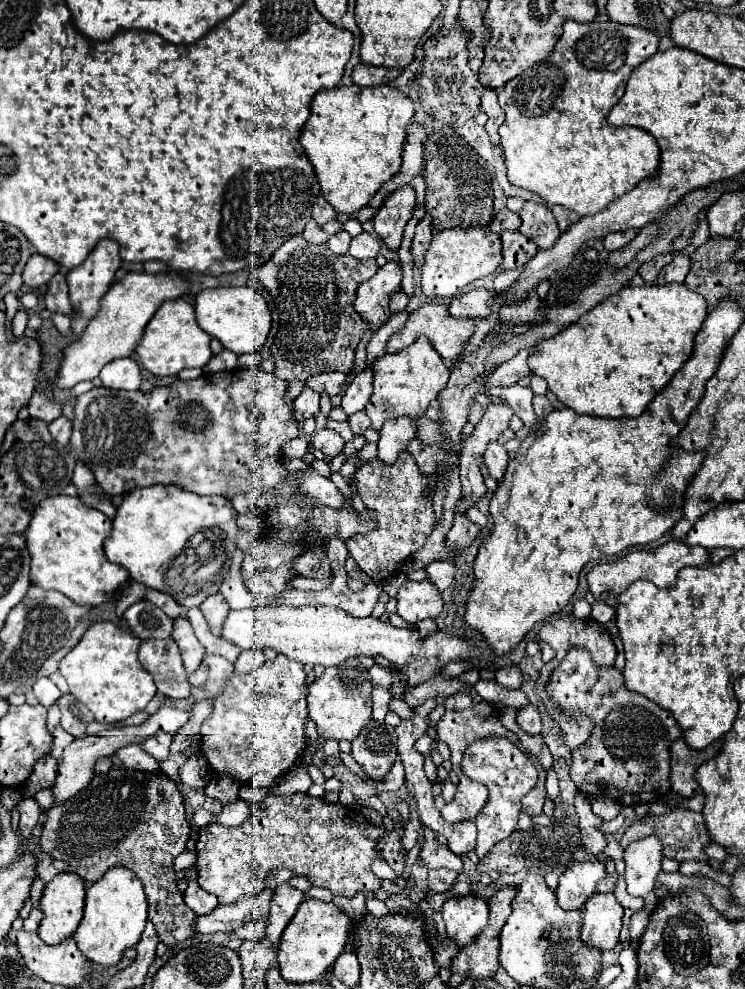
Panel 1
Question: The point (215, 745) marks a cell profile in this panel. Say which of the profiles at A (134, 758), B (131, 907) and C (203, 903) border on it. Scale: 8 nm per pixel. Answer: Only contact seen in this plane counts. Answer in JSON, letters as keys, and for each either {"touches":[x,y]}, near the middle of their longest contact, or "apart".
{"A":"apart","B":"apart","C":"apart"}

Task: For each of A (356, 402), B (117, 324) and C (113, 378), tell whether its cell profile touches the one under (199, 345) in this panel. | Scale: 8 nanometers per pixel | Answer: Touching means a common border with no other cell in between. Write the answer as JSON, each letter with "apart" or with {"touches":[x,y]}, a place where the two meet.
{"A":"apart","B":{"touches":[152,316]},"C":{"touches":[137,360]}}

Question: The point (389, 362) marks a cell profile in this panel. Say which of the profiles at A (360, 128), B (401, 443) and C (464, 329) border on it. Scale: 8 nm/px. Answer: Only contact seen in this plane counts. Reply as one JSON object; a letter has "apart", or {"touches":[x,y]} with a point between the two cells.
{"A":"apart","B":{"touches":[395,419]},"C":{"touches":[430,343]}}

